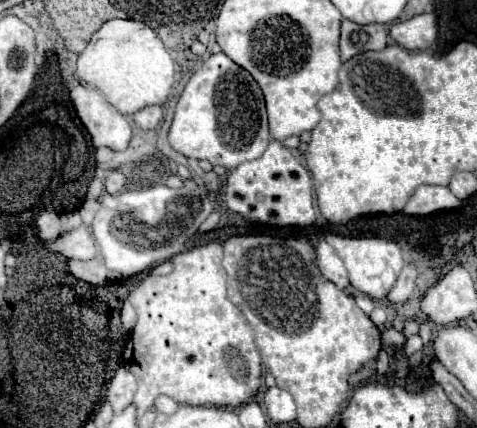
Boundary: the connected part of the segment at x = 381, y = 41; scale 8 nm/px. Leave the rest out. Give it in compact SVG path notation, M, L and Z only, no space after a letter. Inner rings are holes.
M350 20L342 22L340 52L344 62L366 50L382 50L386 48L386 44L388 44L388 30L384 28L384 24L358 26Z

